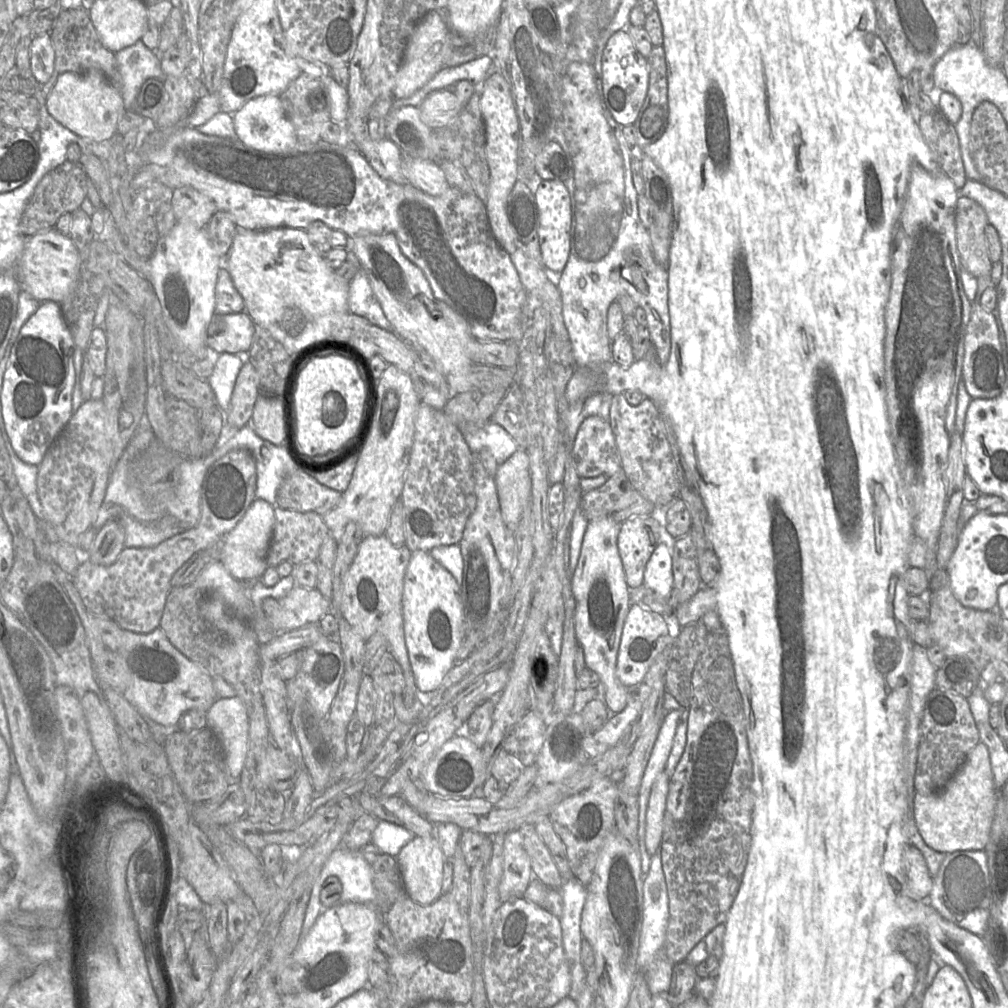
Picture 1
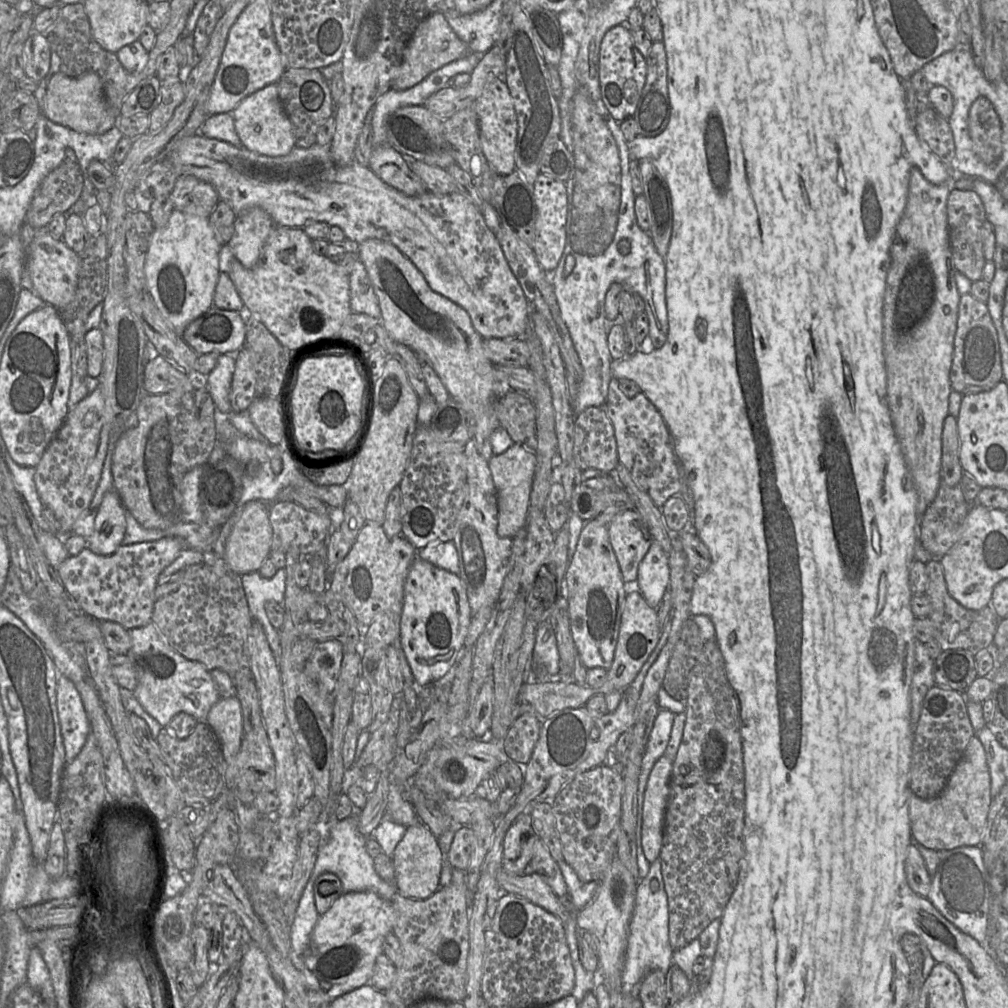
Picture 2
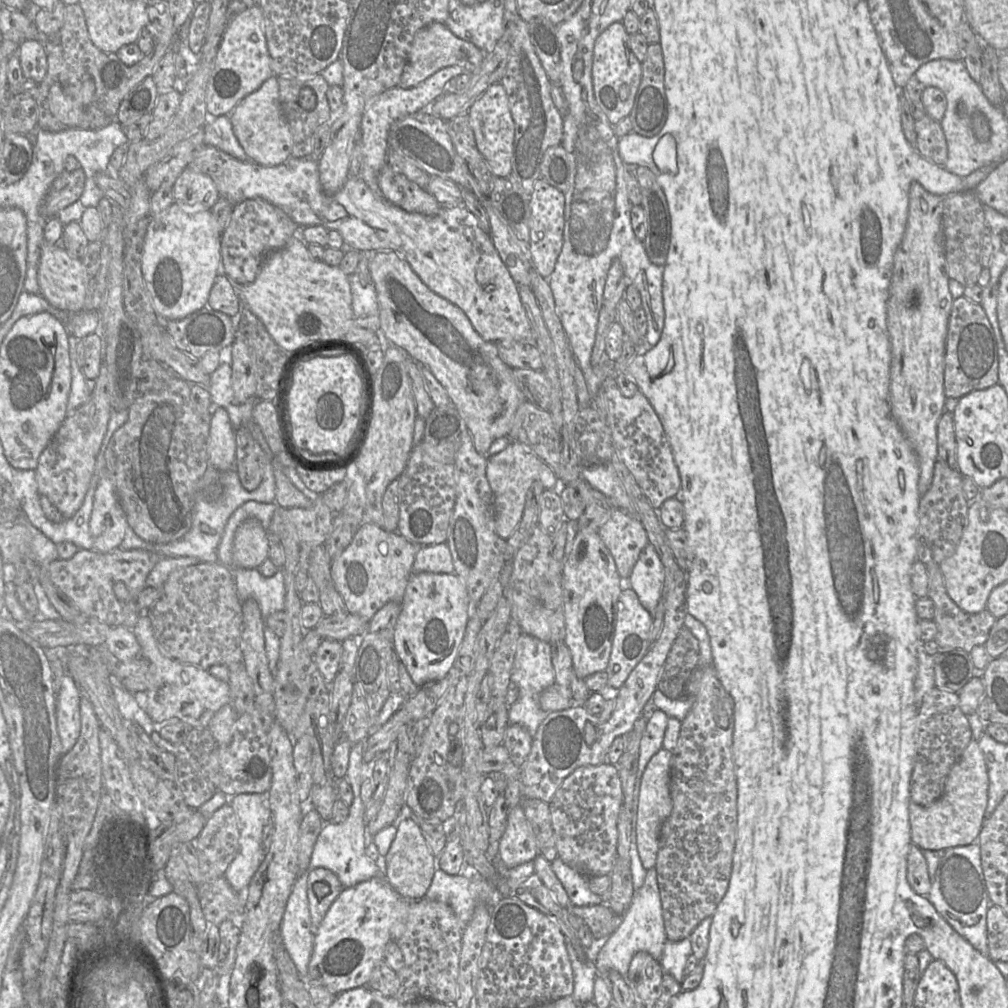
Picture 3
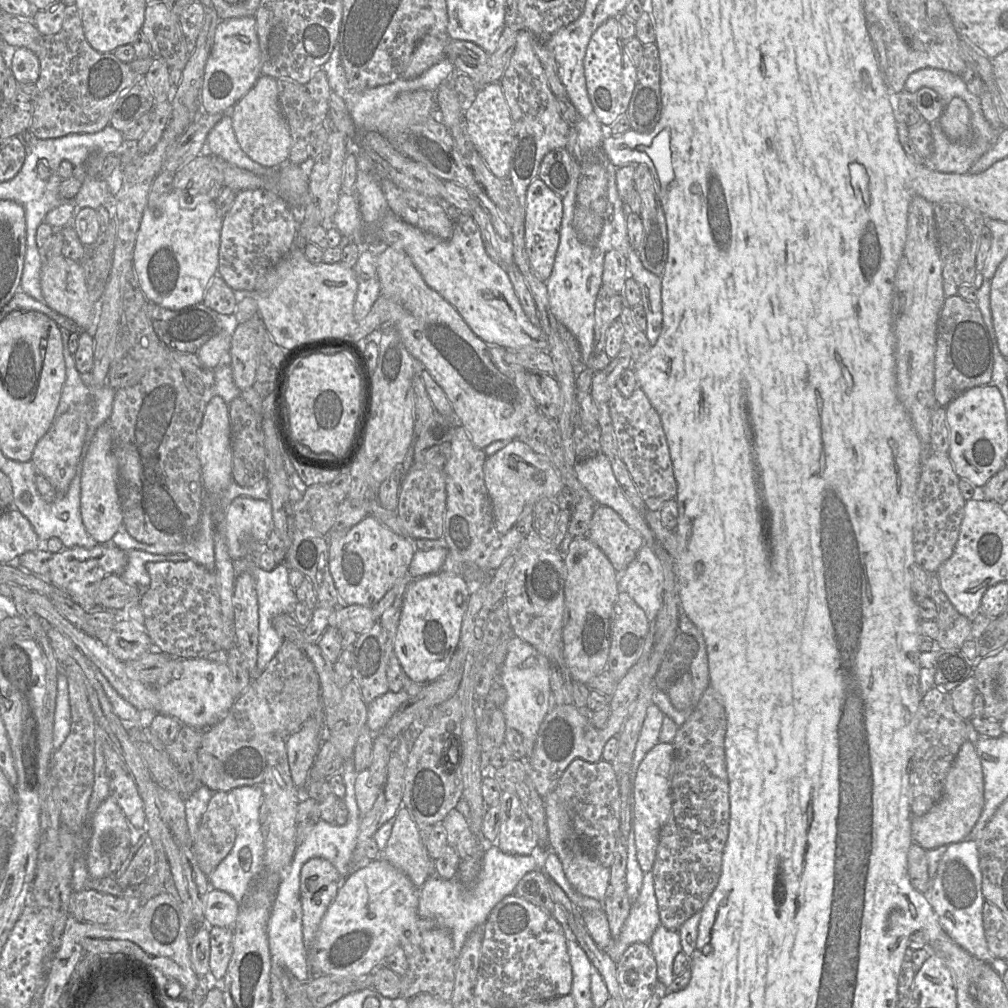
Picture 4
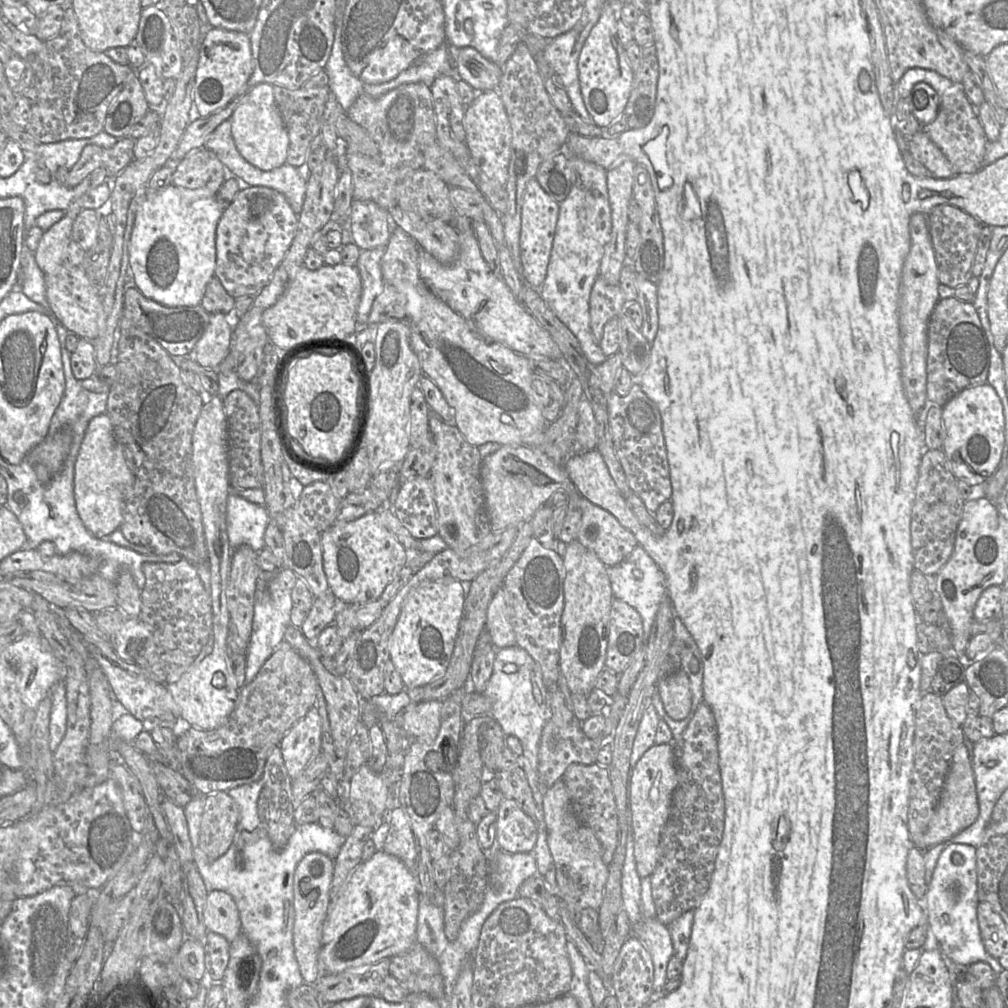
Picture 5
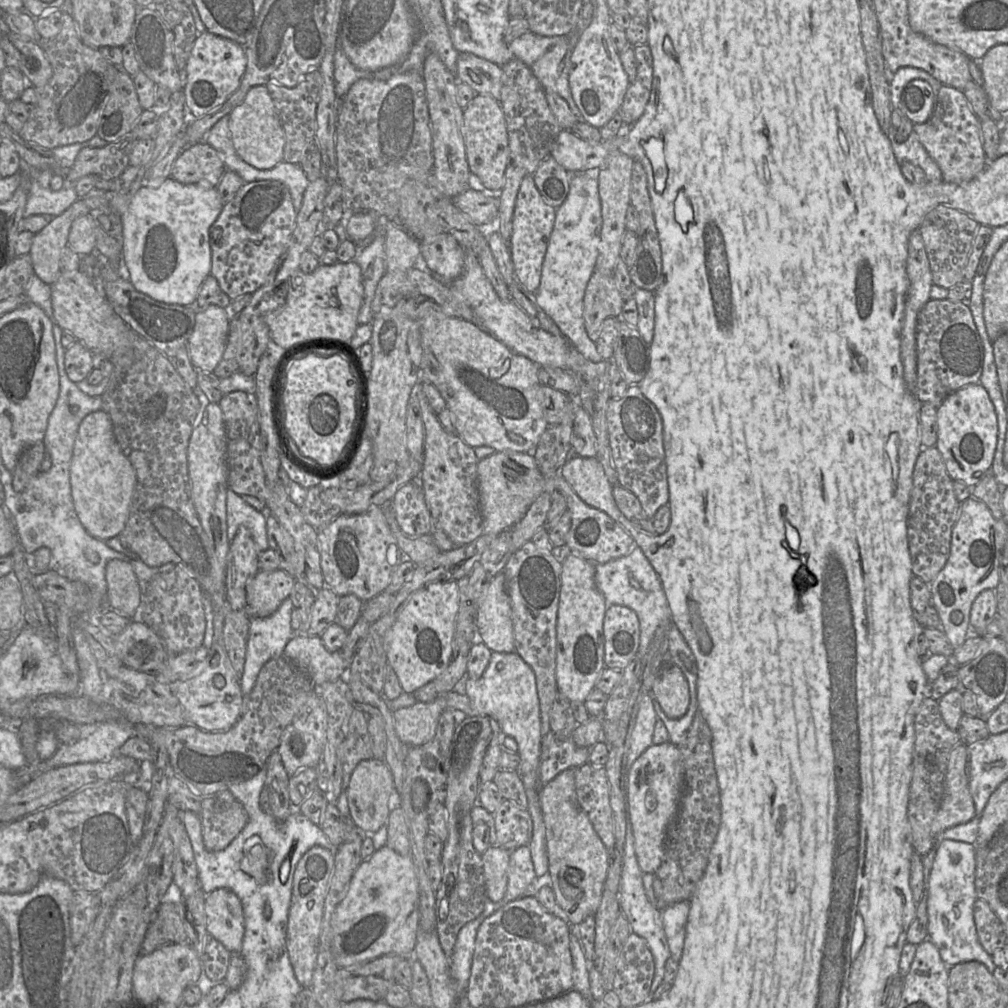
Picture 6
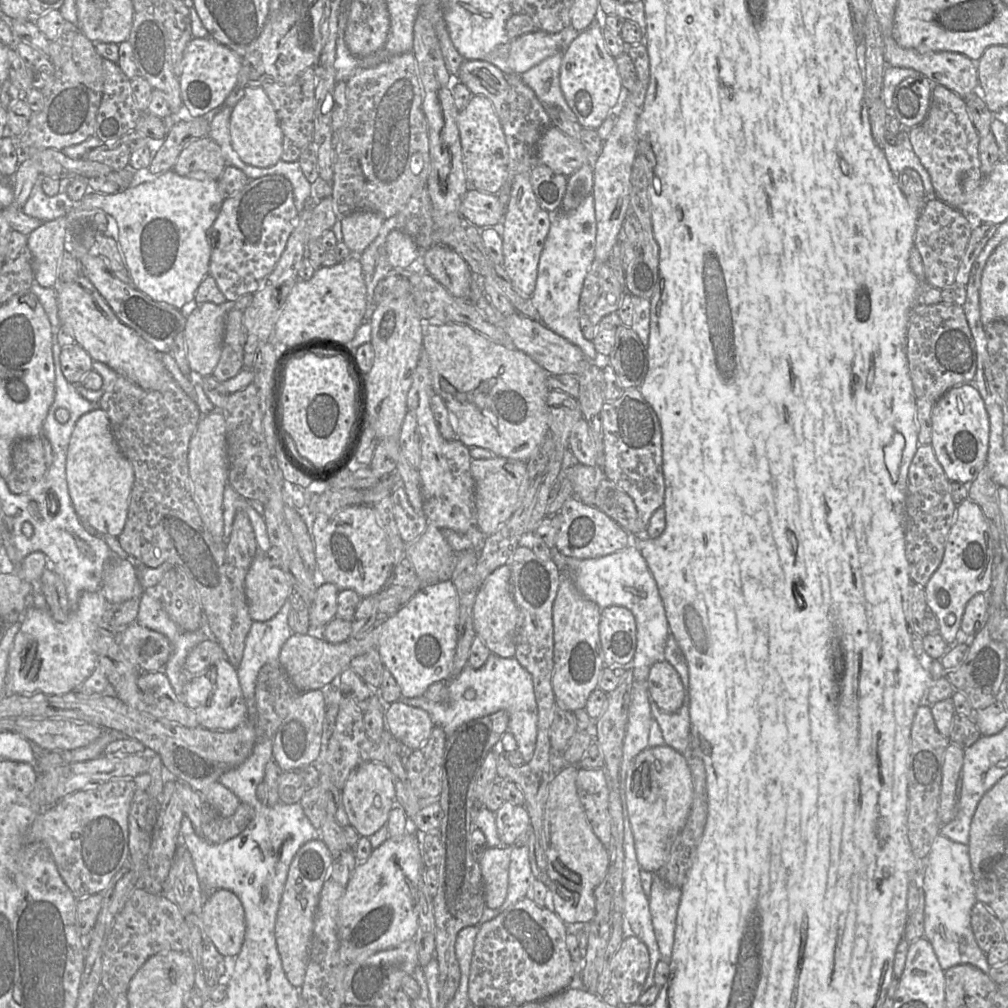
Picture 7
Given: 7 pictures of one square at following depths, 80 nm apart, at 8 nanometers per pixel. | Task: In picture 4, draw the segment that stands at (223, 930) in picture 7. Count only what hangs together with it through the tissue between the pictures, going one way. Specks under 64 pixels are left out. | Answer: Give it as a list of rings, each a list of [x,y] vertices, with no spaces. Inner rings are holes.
[[[211,888],[205,899],[204,920],[211,927],[232,928],[237,920],[240,905],[224,892]]]

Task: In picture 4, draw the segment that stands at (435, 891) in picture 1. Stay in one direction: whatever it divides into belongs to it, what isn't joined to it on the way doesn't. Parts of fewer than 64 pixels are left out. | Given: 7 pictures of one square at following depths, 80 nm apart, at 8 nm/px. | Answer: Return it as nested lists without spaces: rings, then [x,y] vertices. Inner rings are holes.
[[[401,806],[393,818],[393,827],[382,857],[395,868],[403,872],[420,889],[432,875],[435,860],[431,859],[426,846],[422,842],[419,829],[408,810]]]

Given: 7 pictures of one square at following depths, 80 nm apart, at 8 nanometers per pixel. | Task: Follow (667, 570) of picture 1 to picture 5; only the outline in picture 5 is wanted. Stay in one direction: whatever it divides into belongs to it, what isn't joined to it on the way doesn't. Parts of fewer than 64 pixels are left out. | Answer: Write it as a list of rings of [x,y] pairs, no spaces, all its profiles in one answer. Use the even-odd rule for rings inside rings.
[[[638,545],[621,563],[608,567],[608,575],[614,598],[628,603],[639,612],[644,631],[642,647],[647,646],[648,648],[648,641],[657,612],[666,595],[666,580],[663,572],[646,550]]]

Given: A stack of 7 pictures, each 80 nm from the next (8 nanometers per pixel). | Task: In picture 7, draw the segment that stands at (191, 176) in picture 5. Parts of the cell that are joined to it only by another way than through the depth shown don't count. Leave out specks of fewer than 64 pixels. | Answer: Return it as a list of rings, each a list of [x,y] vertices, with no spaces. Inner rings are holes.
[[[209,136],[188,143],[180,152],[173,170],[180,176],[201,171],[208,178],[218,180],[227,165],[220,146]]]

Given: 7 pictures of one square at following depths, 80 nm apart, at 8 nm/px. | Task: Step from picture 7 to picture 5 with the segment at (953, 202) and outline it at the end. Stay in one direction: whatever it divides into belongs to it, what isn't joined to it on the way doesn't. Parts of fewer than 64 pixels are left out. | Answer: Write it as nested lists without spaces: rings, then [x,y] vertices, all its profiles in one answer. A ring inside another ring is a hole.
[[[951,89],[940,97],[936,118],[922,125],[923,131],[938,146],[954,168],[955,175],[974,173],[983,166],[987,139],[979,120],[976,108],[970,103],[962,89]]]

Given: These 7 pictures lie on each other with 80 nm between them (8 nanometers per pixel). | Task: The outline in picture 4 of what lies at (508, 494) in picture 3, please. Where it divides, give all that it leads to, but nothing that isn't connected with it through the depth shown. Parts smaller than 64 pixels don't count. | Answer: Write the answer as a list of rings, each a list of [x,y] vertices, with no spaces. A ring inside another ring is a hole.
[[[519,439],[511,440],[504,448],[487,456],[483,469],[495,528],[500,535],[506,534],[515,525],[528,504],[536,504],[542,498],[555,498],[564,487],[553,465]]]

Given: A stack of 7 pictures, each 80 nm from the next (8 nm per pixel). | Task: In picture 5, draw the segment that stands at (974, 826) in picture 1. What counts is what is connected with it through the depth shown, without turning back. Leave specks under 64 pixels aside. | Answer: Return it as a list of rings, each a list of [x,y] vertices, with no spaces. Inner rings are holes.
[[[964,742],[953,754],[940,802],[928,824],[921,843],[918,844],[918,848],[922,851],[926,851],[928,848],[942,843],[963,831],[972,825],[979,815],[975,777],[972,768],[971,745]]]

